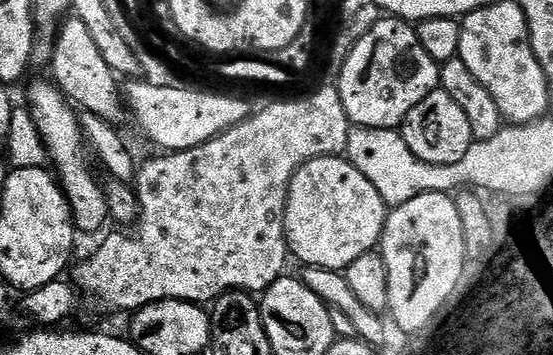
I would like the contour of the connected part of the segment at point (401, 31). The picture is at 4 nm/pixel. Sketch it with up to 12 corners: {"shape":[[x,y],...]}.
{"shape":[[379,18],[337,76],[356,127],[402,128],[439,87],[410,22]]}

